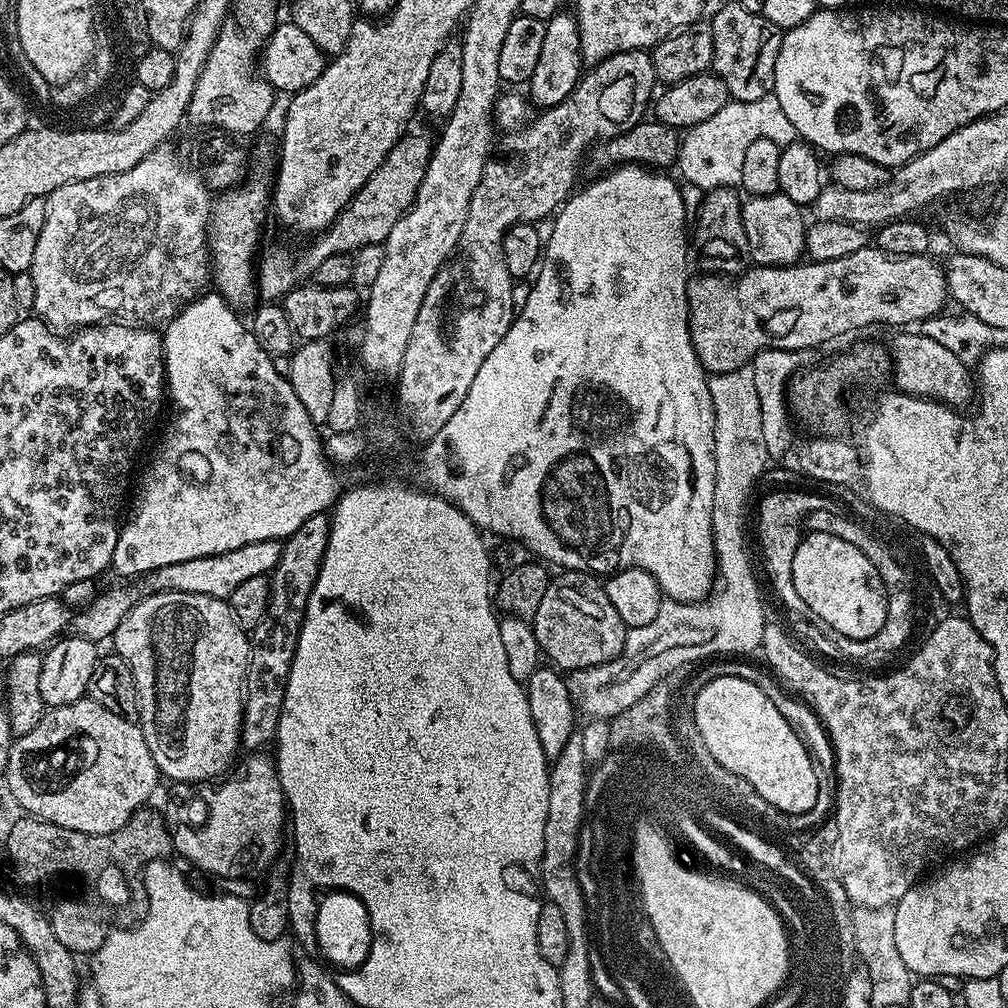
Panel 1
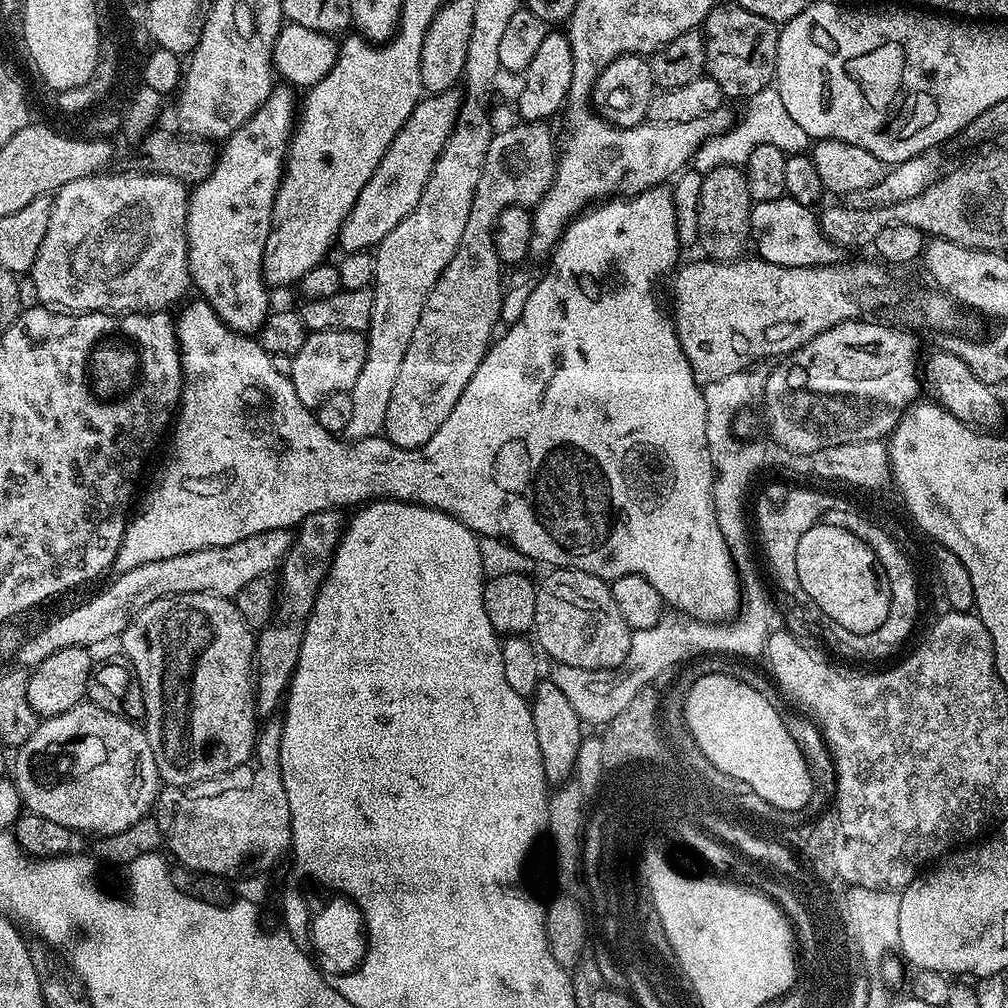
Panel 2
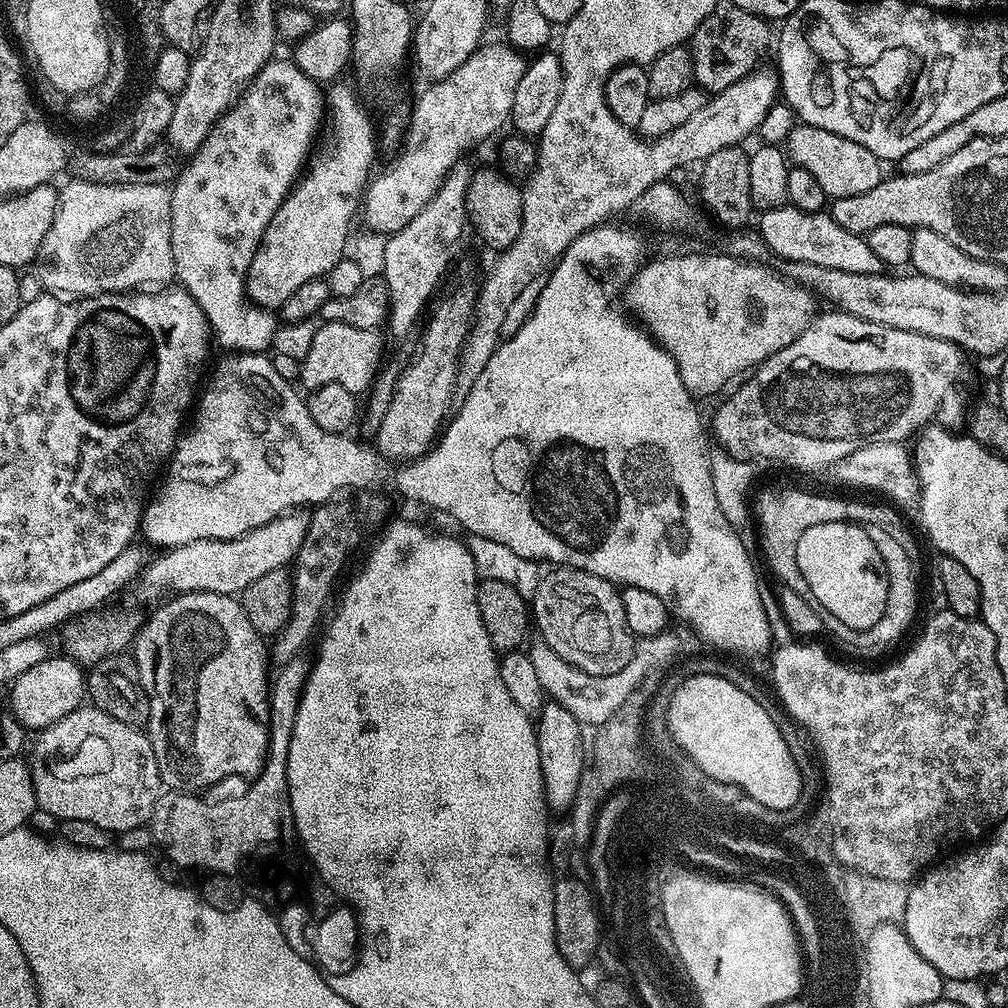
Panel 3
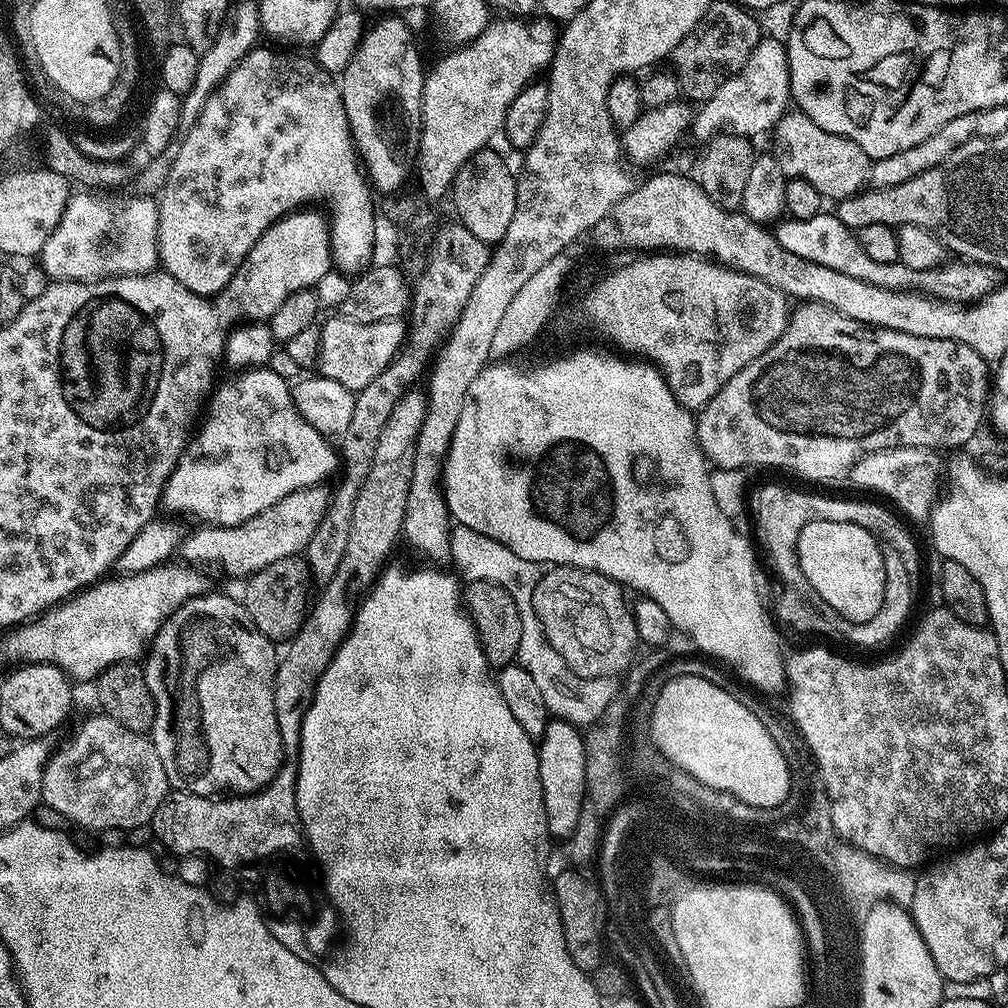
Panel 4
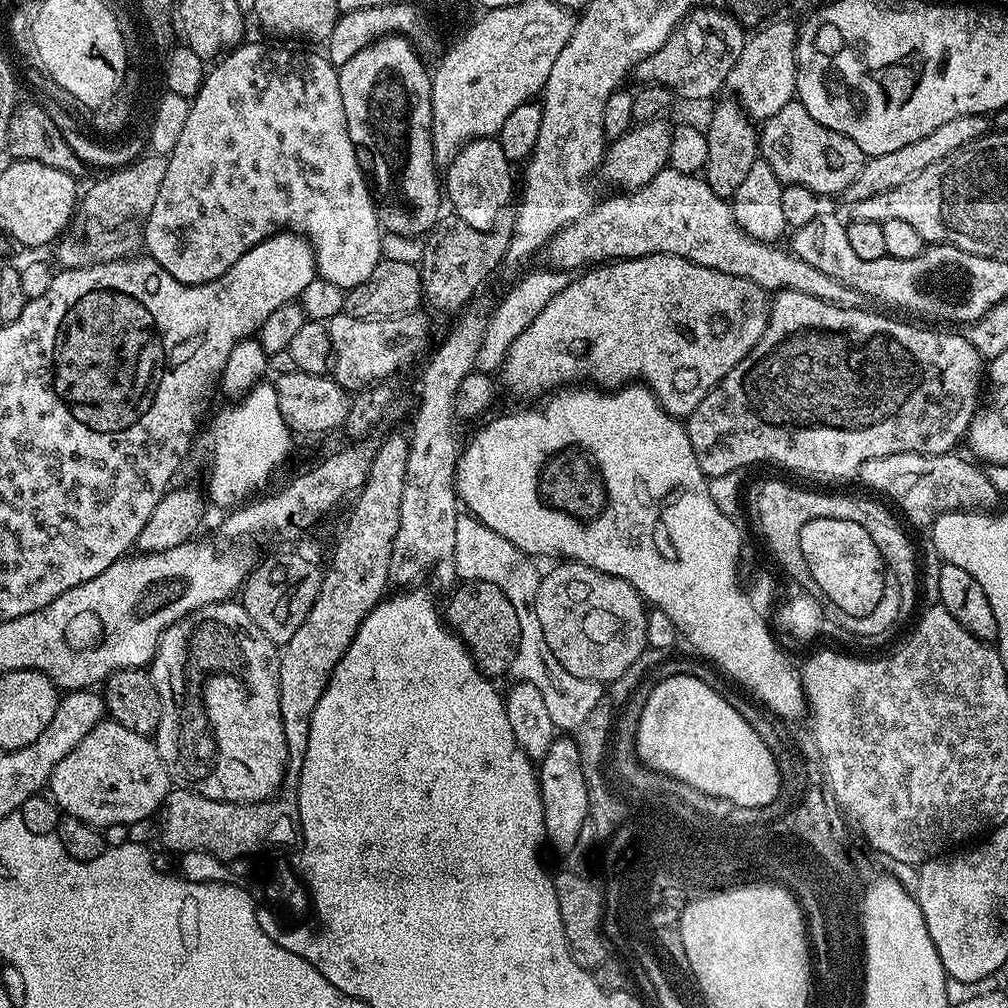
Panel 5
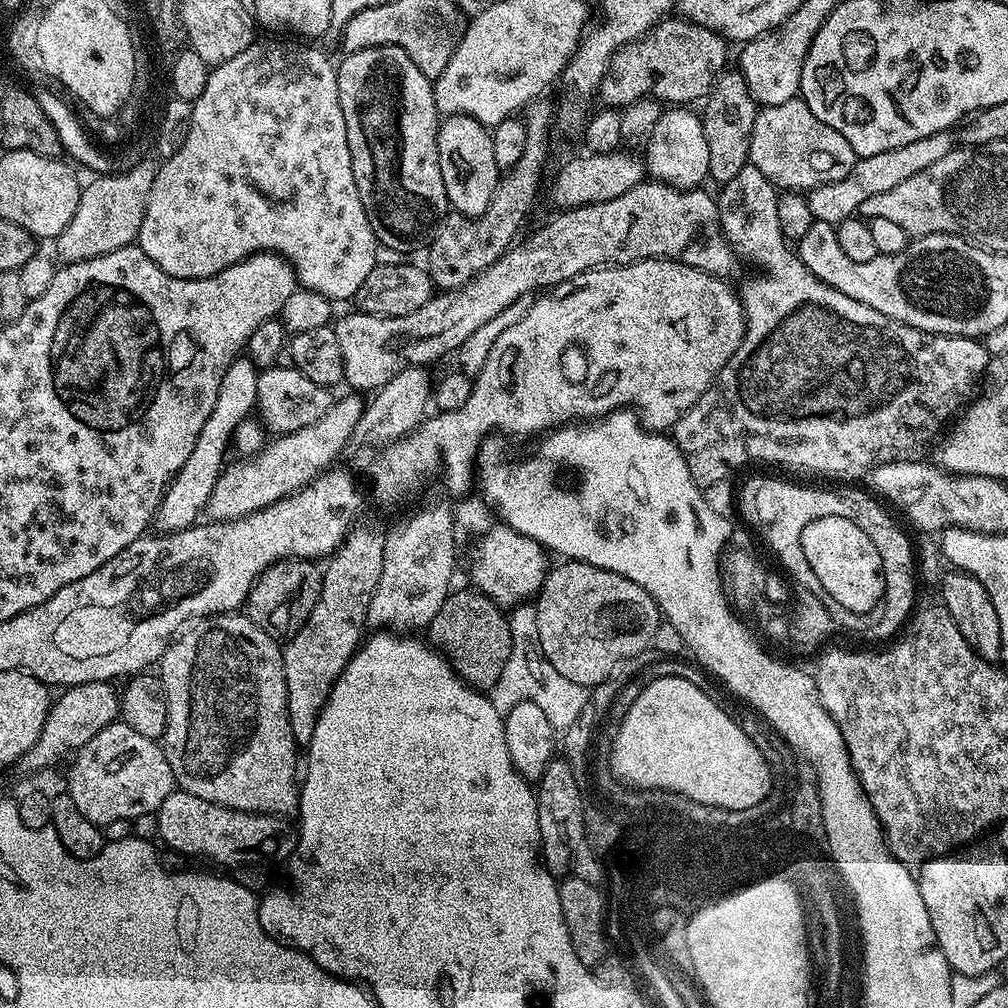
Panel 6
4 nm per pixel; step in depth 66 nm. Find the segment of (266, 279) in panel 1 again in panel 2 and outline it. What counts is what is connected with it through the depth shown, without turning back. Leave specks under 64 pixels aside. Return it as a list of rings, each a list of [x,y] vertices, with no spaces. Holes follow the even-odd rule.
[[[451,90],[425,95],[414,106],[402,130],[398,130],[392,139],[392,145],[386,150],[382,162],[378,162],[378,170],[370,174],[370,182],[362,186],[358,202],[354,202],[350,214],[340,227],[338,244],[344,247],[345,253],[375,249],[386,238],[386,234],[398,226],[398,222],[405,220],[415,210],[422,198],[422,190],[434,170],[436,159],[442,154],[456,124],[456,113],[460,111],[461,103],[461,93]]]

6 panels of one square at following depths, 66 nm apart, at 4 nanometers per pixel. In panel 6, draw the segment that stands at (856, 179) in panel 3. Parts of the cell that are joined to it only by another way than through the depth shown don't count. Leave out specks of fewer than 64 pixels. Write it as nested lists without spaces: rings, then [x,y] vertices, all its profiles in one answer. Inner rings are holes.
[[[802,98],[782,102],[782,106],[764,106],[757,111],[748,158],[780,190],[811,190],[838,182],[850,174],[858,159],[850,142],[834,126],[826,126],[826,122],[814,118],[814,110]]]

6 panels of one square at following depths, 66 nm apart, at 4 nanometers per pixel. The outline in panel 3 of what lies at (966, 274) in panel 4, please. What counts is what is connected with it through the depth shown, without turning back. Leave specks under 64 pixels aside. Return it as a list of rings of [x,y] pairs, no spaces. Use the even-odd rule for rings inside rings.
[[[794,207],[766,208],[759,213],[758,231],[769,253],[781,261],[814,262],[814,266],[830,266],[830,270],[846,270],[850,274],[874,274],[882,265],[865,237],[842,230],[827,211],[800,212]]]

